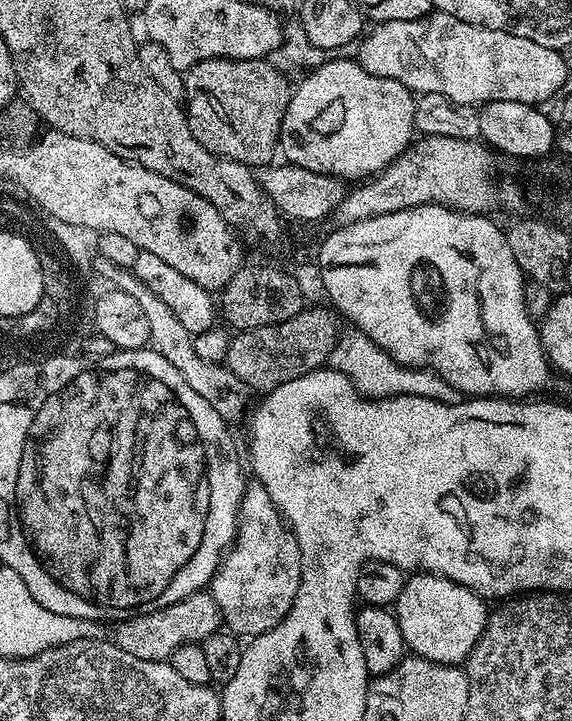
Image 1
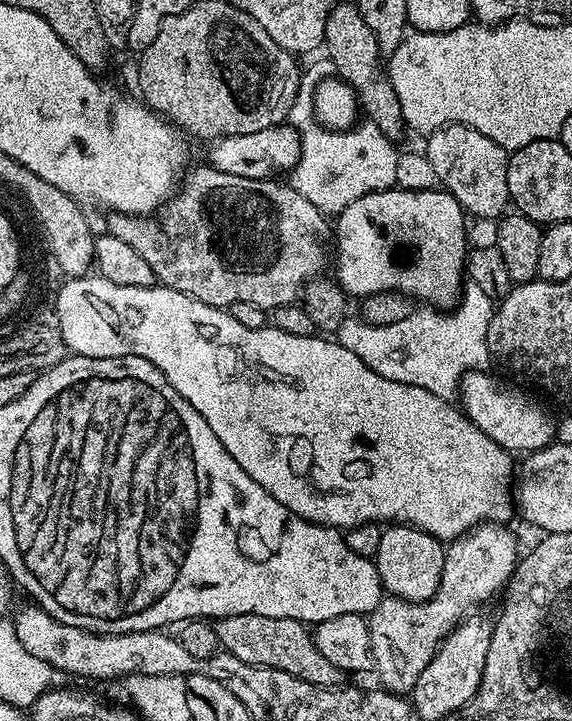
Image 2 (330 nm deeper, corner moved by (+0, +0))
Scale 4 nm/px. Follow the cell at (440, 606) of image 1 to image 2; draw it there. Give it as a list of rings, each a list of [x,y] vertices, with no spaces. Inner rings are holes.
[[[407,524],[385,527],[379,552],[374,558],[383,591],[402,600],[429,600],[442,582],[445,551],[441,541],[420,528]]]

